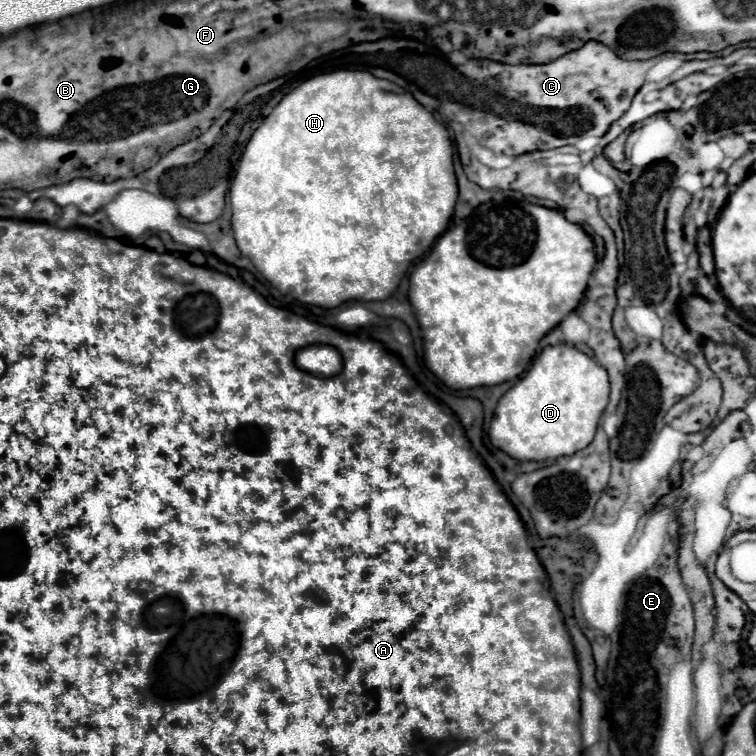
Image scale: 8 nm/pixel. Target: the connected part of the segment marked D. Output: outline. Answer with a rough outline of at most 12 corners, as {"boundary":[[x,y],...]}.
{"boundary":[[544,347],[500,397],[490,441],[518,461],[594,439],[608,373]]}

